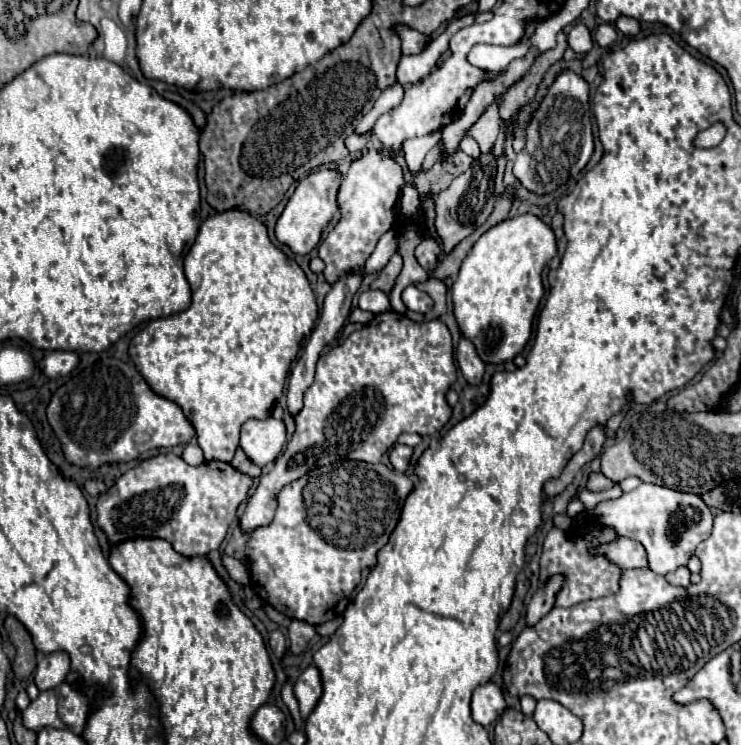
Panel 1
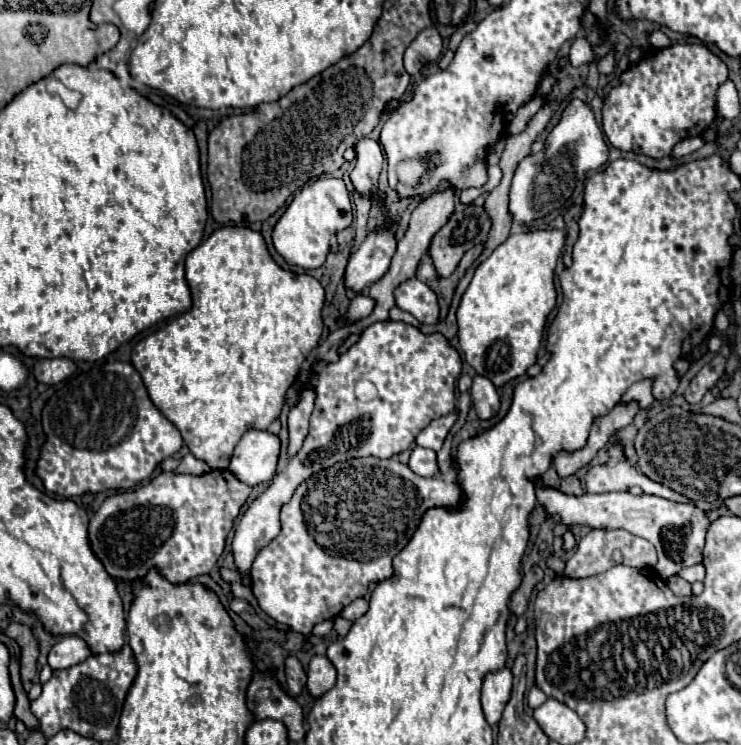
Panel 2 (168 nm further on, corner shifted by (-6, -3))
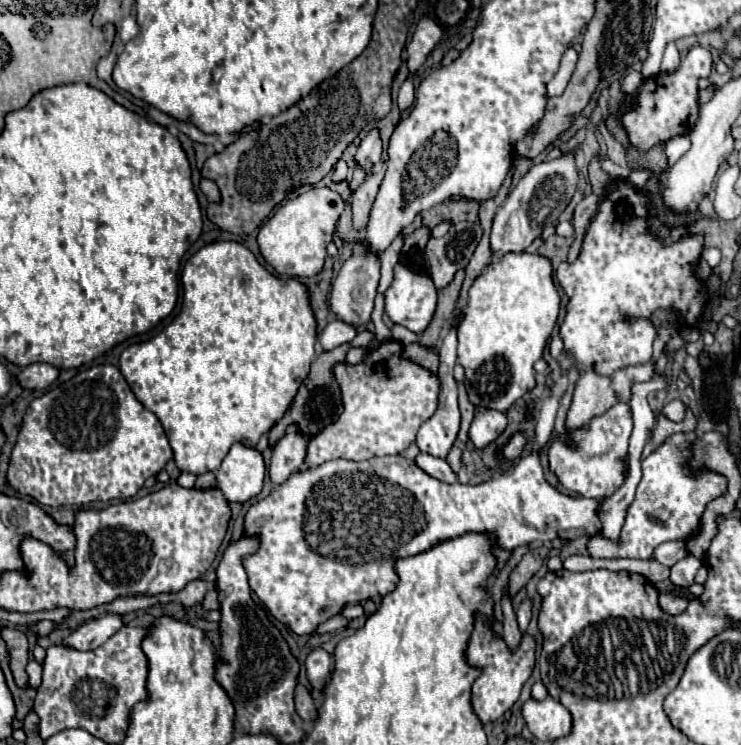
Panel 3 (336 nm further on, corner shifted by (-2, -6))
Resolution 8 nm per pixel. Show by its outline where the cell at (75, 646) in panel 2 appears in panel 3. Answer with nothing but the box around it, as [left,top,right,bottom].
[63,614,123,650]

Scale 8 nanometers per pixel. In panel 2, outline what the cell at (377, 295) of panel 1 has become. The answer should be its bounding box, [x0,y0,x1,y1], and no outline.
[347,293,375,321]

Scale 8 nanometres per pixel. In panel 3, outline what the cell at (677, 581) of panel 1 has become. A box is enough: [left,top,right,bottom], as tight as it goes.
[659,594,687,616]

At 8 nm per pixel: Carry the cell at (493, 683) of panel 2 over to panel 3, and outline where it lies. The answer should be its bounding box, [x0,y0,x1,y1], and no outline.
[465,618,537,724]

